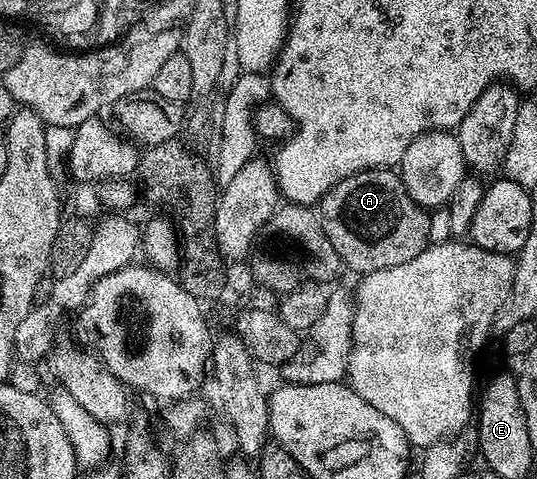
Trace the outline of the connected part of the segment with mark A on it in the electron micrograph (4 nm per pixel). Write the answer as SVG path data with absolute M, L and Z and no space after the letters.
M368 168L356 172L351 178L343 178L326 196L319 201L321 225L335 250L339 254L342 265L346 269L354 268L357 274L387 270L391 266L403 266L403 262L411 262L415 254L428 248L431 243L429 235L430 213L421 208L407 194L400 175L388 168Z

